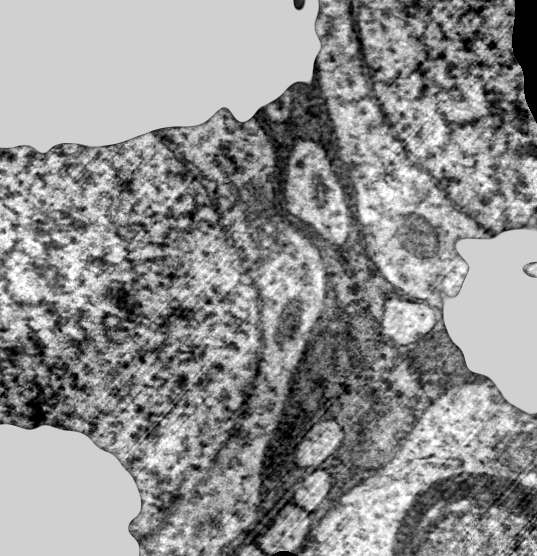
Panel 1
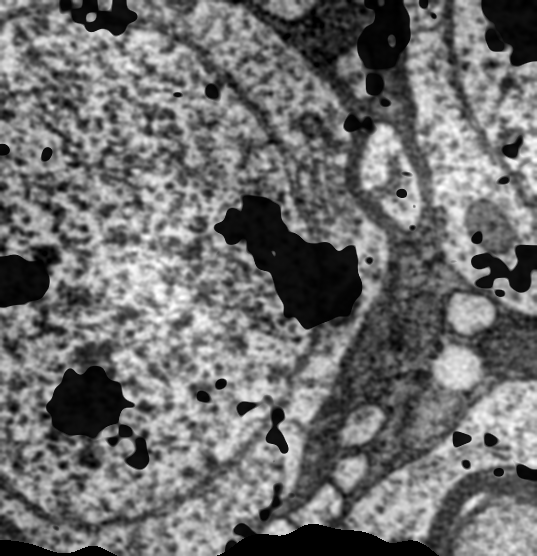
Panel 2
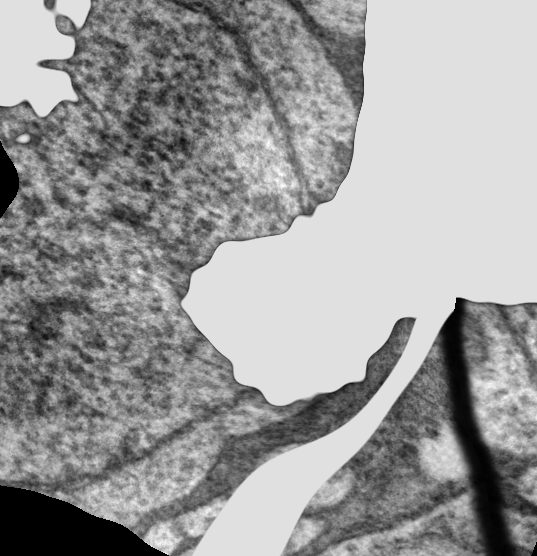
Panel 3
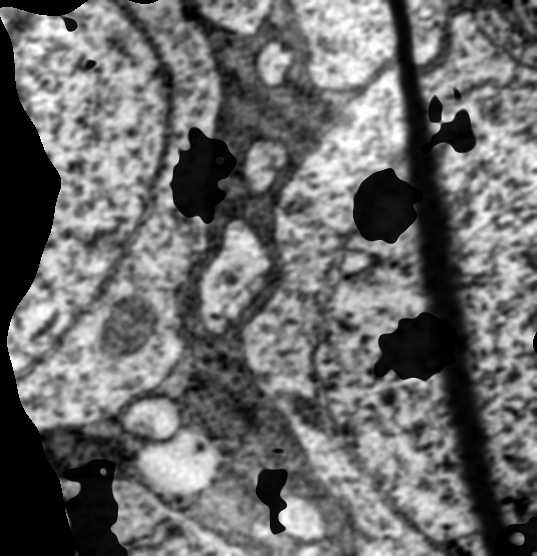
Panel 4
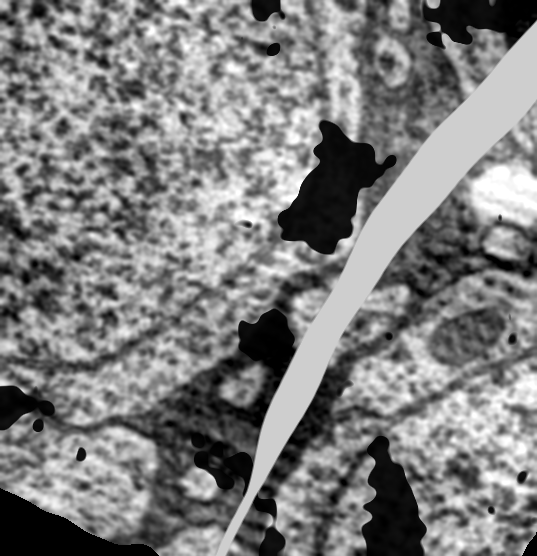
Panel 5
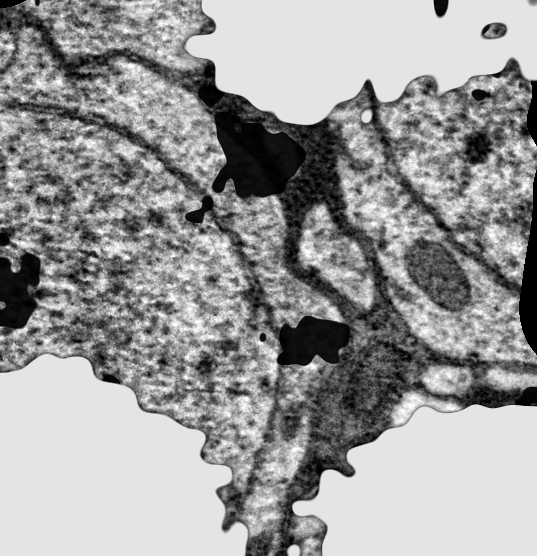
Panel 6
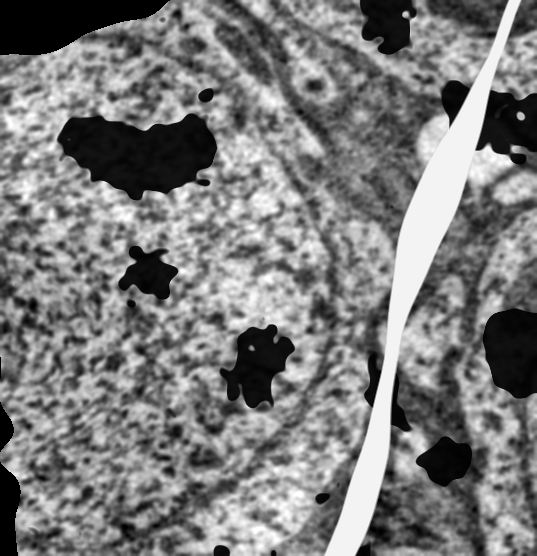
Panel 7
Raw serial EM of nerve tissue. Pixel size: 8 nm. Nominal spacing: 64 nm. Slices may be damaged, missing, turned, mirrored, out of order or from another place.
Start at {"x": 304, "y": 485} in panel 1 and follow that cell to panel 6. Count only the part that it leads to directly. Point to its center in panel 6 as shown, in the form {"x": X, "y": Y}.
{"x": 312, "y": 553}

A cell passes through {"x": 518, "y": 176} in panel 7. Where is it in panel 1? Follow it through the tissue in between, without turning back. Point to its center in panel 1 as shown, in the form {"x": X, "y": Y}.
{"x": 405, "y": 322}

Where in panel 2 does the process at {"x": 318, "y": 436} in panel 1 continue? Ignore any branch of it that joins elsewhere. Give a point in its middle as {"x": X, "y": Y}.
{"x": 361, "y": 426}

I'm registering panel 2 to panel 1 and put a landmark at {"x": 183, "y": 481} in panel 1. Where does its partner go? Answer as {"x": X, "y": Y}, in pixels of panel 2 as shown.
{"x": 227, "y": 444}

